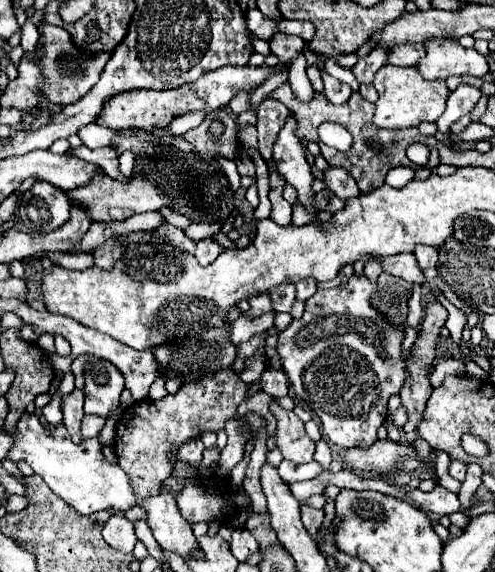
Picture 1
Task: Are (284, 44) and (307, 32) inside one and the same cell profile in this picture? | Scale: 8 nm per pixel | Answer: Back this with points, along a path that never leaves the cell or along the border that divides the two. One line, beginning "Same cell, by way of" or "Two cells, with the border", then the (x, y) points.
Two cells, with the border (278, 32), (286, 33), (287, 35), (302, 37), (304, 41)

